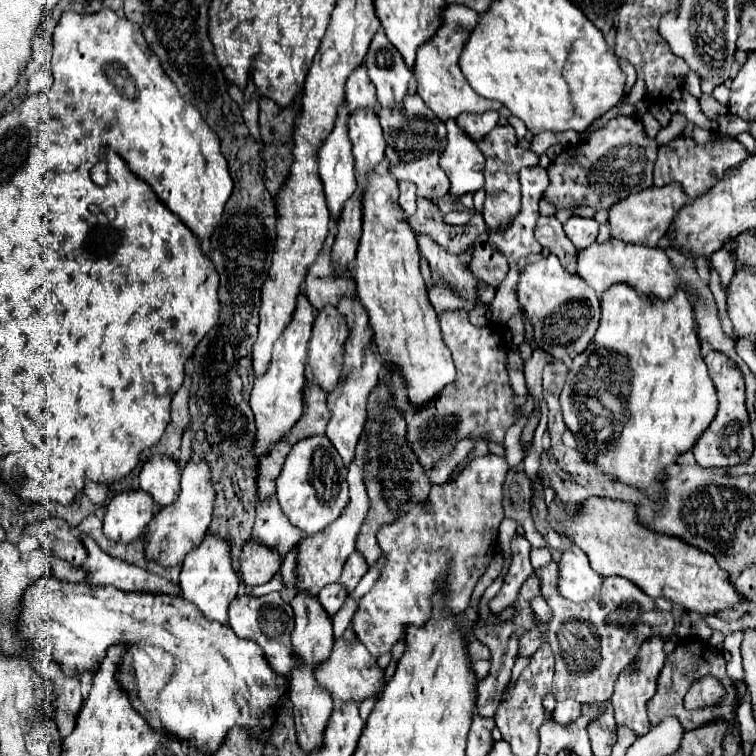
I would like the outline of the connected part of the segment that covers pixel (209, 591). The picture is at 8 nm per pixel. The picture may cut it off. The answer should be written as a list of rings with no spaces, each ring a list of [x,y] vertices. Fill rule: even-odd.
[[[209,534],[199,548],[191,550],[183,560],[179,586],[181,586],[183,598],[193,602],[203,612],[203,616],[227,626],[229,624],[227,610],[229,610],[229,604],[237,598],[237,590],[239,590],[239,578],[231,568],[227,540]]]

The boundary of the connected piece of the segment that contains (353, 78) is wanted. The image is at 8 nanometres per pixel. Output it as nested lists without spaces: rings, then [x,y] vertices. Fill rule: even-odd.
[[[365,62],[361,66],[357,66],[351,76],[347,78],[345,84],[345,98],[349,102],[349,112],[357,110],[359,106],[367,108],[367,106],[375,106],[377,98],[375,98],[375,86],[367,76],[367,66]]]

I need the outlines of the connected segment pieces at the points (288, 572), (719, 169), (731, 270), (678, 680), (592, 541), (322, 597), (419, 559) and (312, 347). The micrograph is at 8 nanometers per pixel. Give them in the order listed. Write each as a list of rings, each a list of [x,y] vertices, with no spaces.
[[[295,546],[295,548],[283,558],[283,564],[281,564],[283,584],[285,584],[285,588],[289,588],[289,590],[295,590],[295,580],[297,580],[297,552],[299,552],[299,548]]]
[[[721,134],[719,140],[713,140],[705,146],[695,146],[692,138],[678,136],[669,144],[659,146],[657,162],[655,162],[655,170],[653,170],[653,184],[665,186],[665,182],[679,182],[689,198],[699,198],[711,186],[715,186],[715,182],[723,176],[723,172],[727,168],[743,162],[747,156],[749,156],[749,152],[745,150],[745,146],[729,134]]]
[[[723,246],[715,256],[711,256],[711,264],[719,274],[723,292],[727,292],[727,286],[729,286],[727,282],[731,282],[731,278],[735,274],[735,264],[733,264],[733,258],[729,256],[729,250],[731,250],[731,246]]]
[[[685,638],[685,640],[681,640],[677,646],[675,646],[675,650],[667,656],[667,664],[663,666],[663,670],[661,670],[661,674],[659,674],[659,686],[657,686],[657,694],[655,694],[655,698],[651,698],[651,706],[649,706],[649,718],[651,718],[651,726],[655,726],[655,724],[659,724],[659,720],[663,720],[663,718],[667,718],[667,716],[677,716],[679,720],[681,720],[681,724],[683,724],[683,728],[685,730],[695,730],[695,728],[699,728],[699,726],[703,726],[703,724],[707,724],[707,722],[713,722],[715,720],[715,714],[721,714],[721,716],[725,716],[725,718],[731,718],[731,712],[733,712],[733,706],[731,708],[717,708],[715,710],[715,704],[713,706],[707,706],[707,708],[697,708],[697,710],[687,710],[685,706],[683,706],[683,698],[685,698],[685,694],[689,692],[689,688],[691,688],[691,684],[695,682],[695,680],[699,680],[699,678],[703,678],[703,676],[707,676],[707,674],[711,674],[711,676],[715,676],[721,684],[723,684],[723,688],[725,688],[725,696],[733,696],[733,706],[735,706],[735,686],[733,686],[733,680],[727,676],[727,672],[725,672],[725,658],[723,658],[723,654],[721,652],[715,652],[711,646],[709,646],[709,642],[703,642],[703,640],[699,640],[699,638]]]
[[[589,498],[581,506],[579,514],[563,524],[563,532],[569,534],[583,552],[587,552],[593,570],[599,570],[599,574],[605,574],[605,578],[613,574],[623,576],[653,598],[665,596],[671,602],[683,606],[685,610],[705,614],[705,616],[719,614],[725,608],[739,608],[743,602],[747,602],[747,598],[739,594],[739,590],[731,582],[729,574],[717,564],[713,554],[707,554],[705,550],[699,550],[697,546],[683,542],[683,538],[649,530],[649,526],[643,526],[637,520],[637,506],[631,502],[621,502],[621,500],[611,500],[611,498]]]
[[[333,582],[333,584],[325,586],[325,588],[319,592],[319,602],[321,602],[321,606],[327,610],[327,614],[333,616],[333,614],[343,606],[343,602],[345,602],[347,596],[349,596],[349,594],[347,594],[345,586],[339,584],[339,582]]]
[[[487,454],[475,458],[463,468],[463,472],[453,482],[431,486],[429,512],[423,512],[421,506],[415,506],[411,514],[403,514],[403,518],[399,518],[395,524],[391,522],[389,526],[383,526],[383,530],[379,530],[379,546],[387,556],[387,564],[375,586],[359,600],[359,608],[351,622],[357,638],[365,644],[373,658],[387,654],[395,642],[403,640],[403,626],[425,624],[425,620],[431,616],[429,598],[437,580],[447,578],[447,588],[451,596],[447,604],[451,612],[463,612],[469,606],[471,592],[479,578],[485,574],[497,548],[497,530],[503,520],[503,482],[507,472],[509,464],[503,456]]]
[[[325,306],[319,310],[313,324],[313,336],[309,340],[307,364],[311,366],[317,384],[327,394],[333,392],[341,382],[347,336],[347,320],[337,312],[335,306]]]

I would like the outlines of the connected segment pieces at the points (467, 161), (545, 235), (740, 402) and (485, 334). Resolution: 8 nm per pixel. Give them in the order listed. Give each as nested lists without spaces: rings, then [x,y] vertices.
[[[447,120],[447,148],[439,156],[439,164],[451,180],[451,194],[461,196],[483,188],[483,154],[477,142],[459,128],[457,120]]]
[[[541,216],[537,220],[535,238],[541,242],[541,246],[549,248],[555,256],[559,256],[567,270],[575,272],[575,246],[569,242],[561,222],[555,216]]]
[[[711,350],[705,356],[705,364],[713,378],[713,384],[719,384],[719,410],[713,422],[703,430],[693,446],[693,454],[699,466],[703,468],[727,468],[745,462],[753,454],[753,438],[749,430],[749,414],[745,410],[745,382],[741,370],[717,350]]]
[[[447,312],[439,322],[443,342],[451,350],[453,364],[457,368],[457,378],[455,382],[447,384],[437,398],[423,406],[409,408],[403,414],[407,422],[407,444],[425,472],[431,472],[433,466],[439,460],[447,458],[457,442],[465,438],[483,436],[485,440],[501,444],[505,430],[509,430],[517,422],[515,392],[511,388],[507,372],[509,346],[503,326],[485,324],[479,328],[473,326],[461,312]]]

